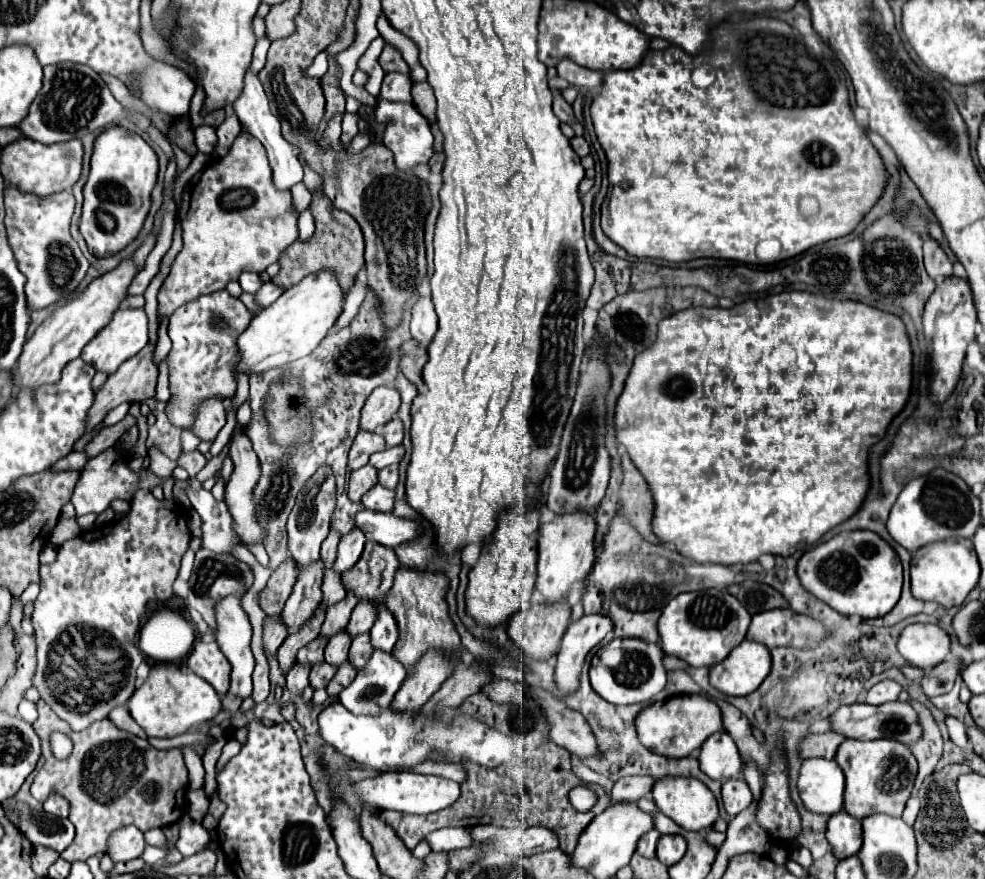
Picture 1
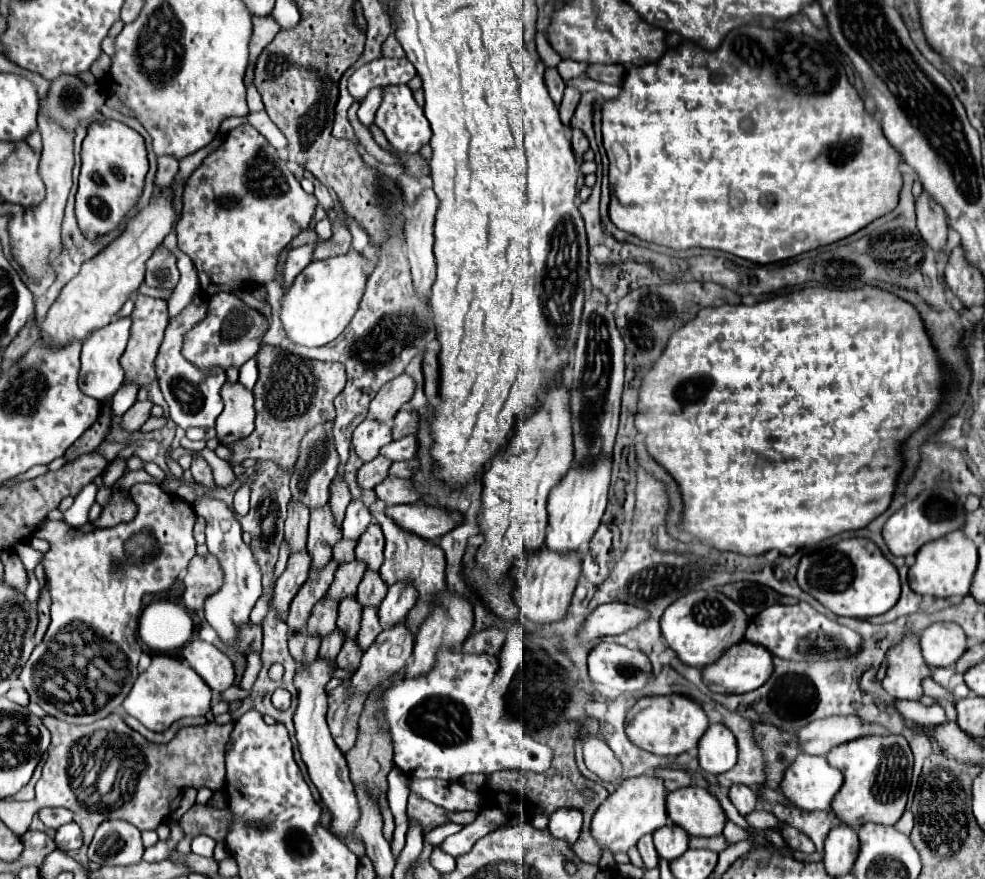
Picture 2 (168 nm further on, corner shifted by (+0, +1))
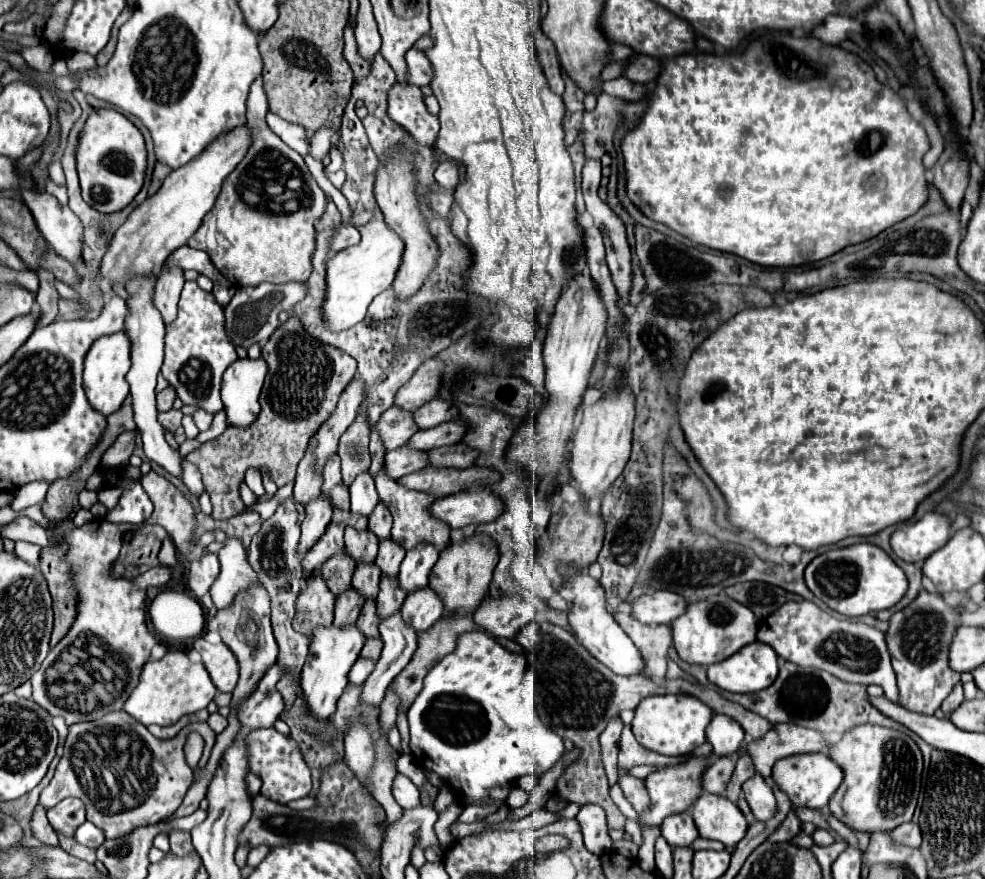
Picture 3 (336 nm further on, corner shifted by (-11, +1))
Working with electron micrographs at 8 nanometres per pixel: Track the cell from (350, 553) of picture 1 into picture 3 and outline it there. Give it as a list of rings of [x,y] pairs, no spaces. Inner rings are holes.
[[[362,471],[350,485],[350,499],[352,499],[352,511],[360,515],[370,515],[372,507],[378,503],[378,493],[374,487],[374,477],[370,471]]]

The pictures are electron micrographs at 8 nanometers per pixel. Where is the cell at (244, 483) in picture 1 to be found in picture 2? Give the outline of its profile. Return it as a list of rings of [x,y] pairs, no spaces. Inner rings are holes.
[[[225,385],[221,389],[221,397],[225,403],[223,413],[217,419],[217,435],[223,445],[233,445],[245,437],[249,437],[255,429],[255,409],[253,409],[253,393],[243,385]]]

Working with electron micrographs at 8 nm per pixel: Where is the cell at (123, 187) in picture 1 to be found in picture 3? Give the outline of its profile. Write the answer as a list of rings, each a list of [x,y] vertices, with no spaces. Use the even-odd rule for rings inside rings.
[[[94,109],[84,123],[76,147],[76,171],[84,201],[100,213],[124,209],[140,191],[146,171],[146,145],[142,133],[114,109]]]

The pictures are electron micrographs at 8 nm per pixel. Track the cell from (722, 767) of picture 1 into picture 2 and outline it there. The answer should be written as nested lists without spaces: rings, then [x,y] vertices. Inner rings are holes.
[[[713,723],[699,741],[699,765],[705,773],[719,775],[737,763],[737,743],[723,723]]]

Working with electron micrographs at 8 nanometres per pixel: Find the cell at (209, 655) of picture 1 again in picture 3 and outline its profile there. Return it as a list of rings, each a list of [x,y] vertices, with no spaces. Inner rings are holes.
[[[202,637],[194,641],[194,649],[202,655],[202,663],[216,689],[222,693],[234,691],[238,683],[238,661],[234,653],[224,643],[212,645]]]

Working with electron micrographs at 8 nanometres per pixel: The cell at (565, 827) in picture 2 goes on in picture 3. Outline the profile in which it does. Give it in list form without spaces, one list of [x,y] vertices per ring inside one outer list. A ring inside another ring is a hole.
[[[584,805],[580,813],[576,815],[582,833],[584,843],[590,853],[602,855],[604,851],[612,849],[612,841],[608,837],[608,823],[606,823],[606,811],[600,805]]]

